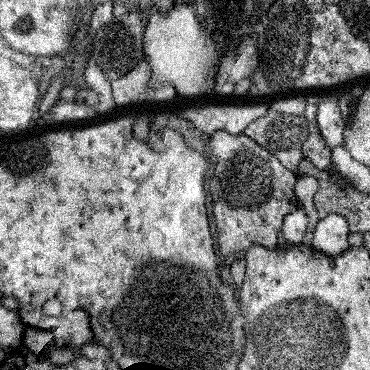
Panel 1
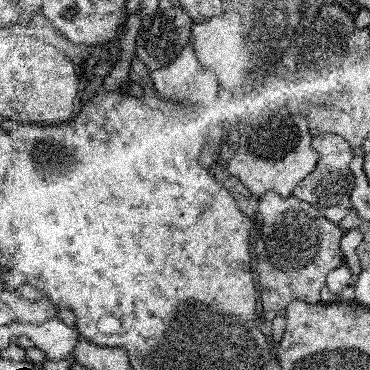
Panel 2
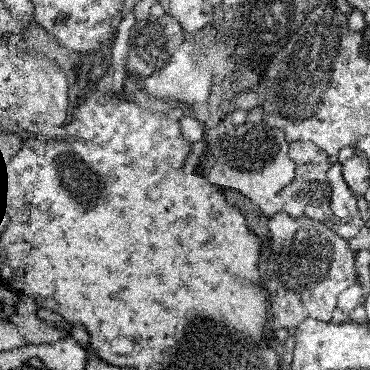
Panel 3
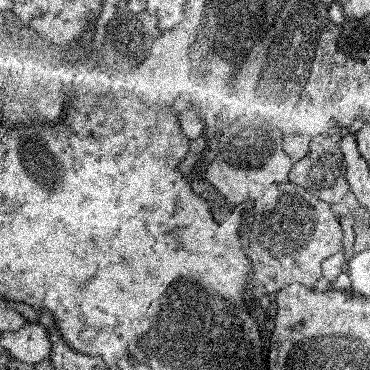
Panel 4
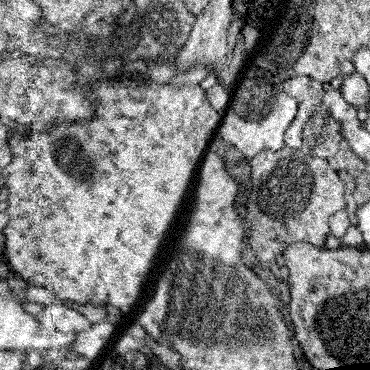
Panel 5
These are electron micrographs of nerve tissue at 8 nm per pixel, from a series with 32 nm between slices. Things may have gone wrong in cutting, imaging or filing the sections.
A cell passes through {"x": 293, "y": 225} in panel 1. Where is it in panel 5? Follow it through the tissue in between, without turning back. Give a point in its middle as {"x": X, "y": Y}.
{"x": 339, "y": 224}

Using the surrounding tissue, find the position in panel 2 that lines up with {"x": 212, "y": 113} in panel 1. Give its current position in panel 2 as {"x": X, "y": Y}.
{"x": 261, "y": 169}

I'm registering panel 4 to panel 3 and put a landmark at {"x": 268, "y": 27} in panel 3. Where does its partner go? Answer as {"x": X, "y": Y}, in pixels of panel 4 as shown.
{"x": 246, "y": 20}

